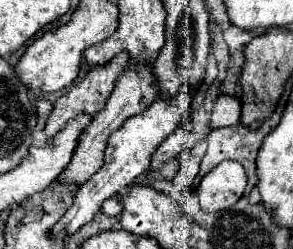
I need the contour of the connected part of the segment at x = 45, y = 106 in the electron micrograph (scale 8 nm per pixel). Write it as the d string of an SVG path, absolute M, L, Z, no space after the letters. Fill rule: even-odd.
M42 97L42 99L36 101L36 107L38 107L38 127L36 129L42 129L44 123L46 123L46 119L48 119L48 115L52 113L52 103Z

